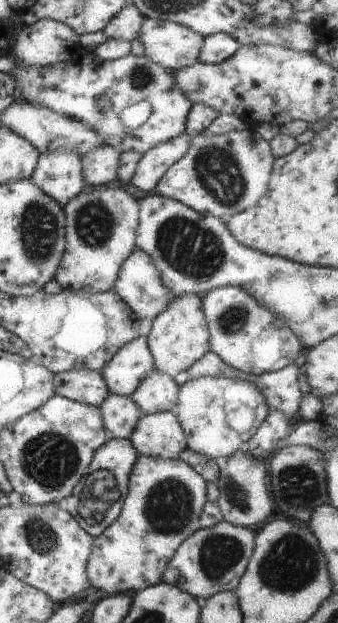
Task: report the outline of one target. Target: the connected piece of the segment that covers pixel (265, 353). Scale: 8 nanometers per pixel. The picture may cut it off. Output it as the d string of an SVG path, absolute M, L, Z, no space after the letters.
M218 287L200 296L201 311L209 332L209 350L228 366L259 375L292 365L303 350L300 339L285 321L238 287Z

